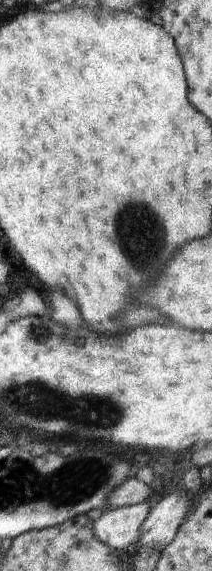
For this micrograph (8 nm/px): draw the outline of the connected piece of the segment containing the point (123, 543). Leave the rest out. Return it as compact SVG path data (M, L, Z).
M150 502L123 508L109 508L93 516L96 537L112 549L134 550L141 540L143 524L151 510Z

